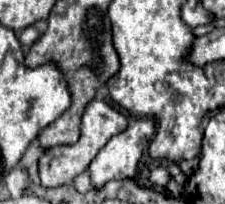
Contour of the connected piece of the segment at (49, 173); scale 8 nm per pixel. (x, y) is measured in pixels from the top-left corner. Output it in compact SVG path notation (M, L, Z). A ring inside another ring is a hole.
M93 99L85 113L83 113L83 121L81 121L81 137L75 145L59 145L59 147L51 147L45 149L45 153L39 159L39 179L43 187L59 187L59 185L71 185L73 179L83 173L89 167L89 161L93 161L93 157L99 153L99 149L109 141L109 137L125 131L127 127L127 119L109 103L105 101L97 101Z

